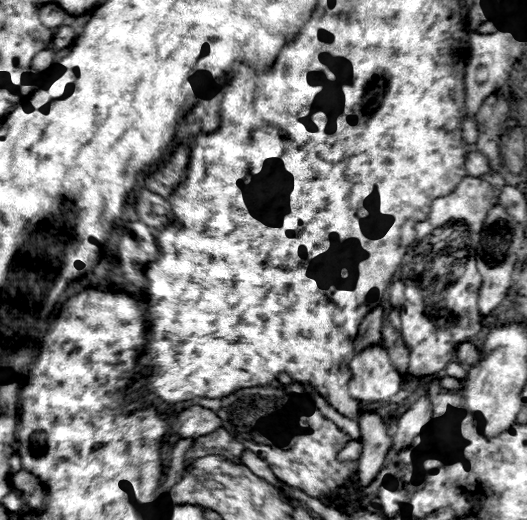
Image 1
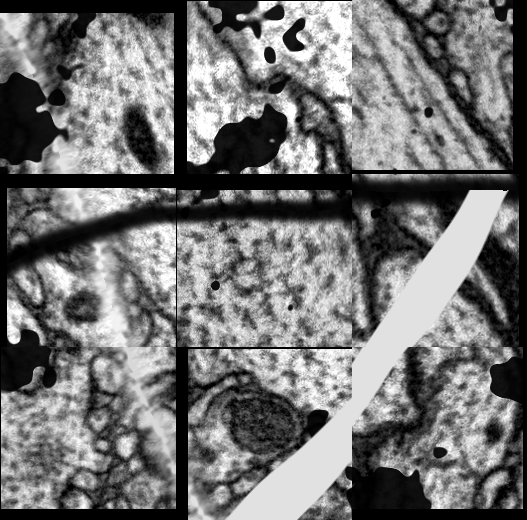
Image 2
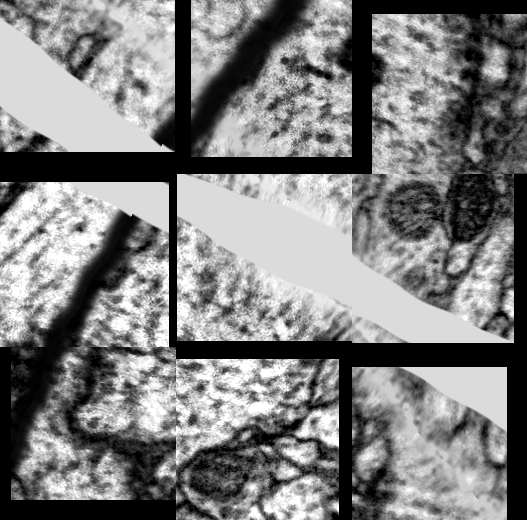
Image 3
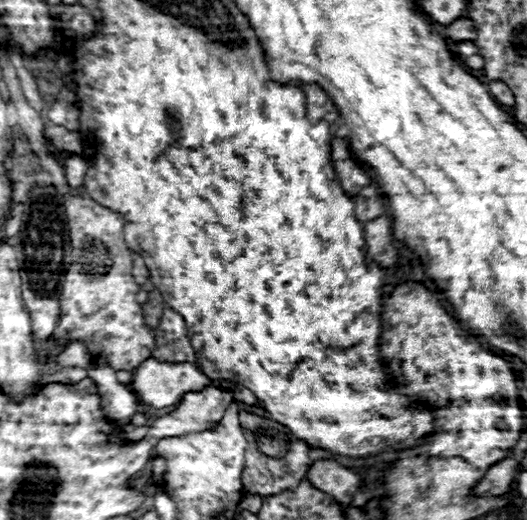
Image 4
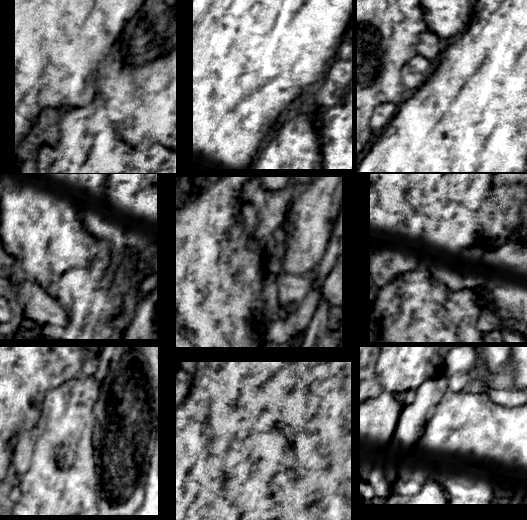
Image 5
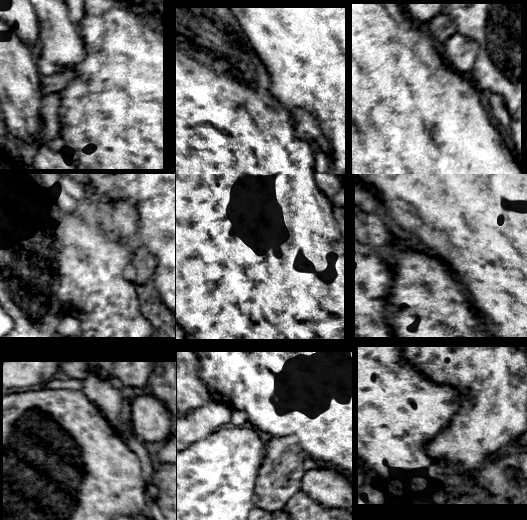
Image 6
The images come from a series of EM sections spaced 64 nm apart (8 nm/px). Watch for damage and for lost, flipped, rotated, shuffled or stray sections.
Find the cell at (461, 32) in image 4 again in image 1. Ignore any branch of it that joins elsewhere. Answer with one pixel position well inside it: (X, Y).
(51, 15)

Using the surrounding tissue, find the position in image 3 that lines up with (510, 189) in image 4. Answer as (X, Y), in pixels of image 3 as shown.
(23, 255)

